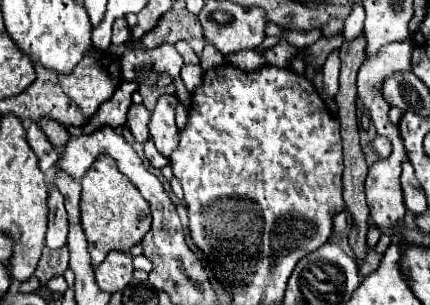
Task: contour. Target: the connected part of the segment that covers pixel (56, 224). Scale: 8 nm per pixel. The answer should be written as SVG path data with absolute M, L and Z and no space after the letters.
M58 188L50 190L48 198L48 232L46 232L46 246L52 250L58 250L66 246L68 236L68 218L64 210L64 196L58 192Z

